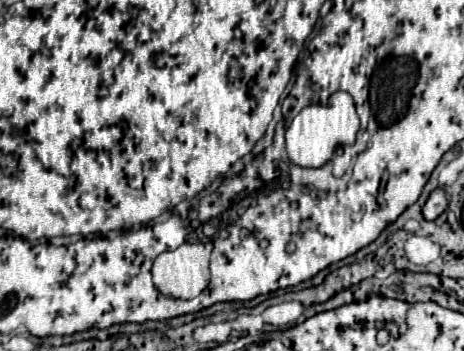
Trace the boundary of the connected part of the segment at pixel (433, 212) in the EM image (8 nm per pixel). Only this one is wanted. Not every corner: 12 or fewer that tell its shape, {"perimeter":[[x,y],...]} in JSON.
{"perimeter":[[432,190],[422,214],[426,220],[438,218],[448,206],[444,190]]}

